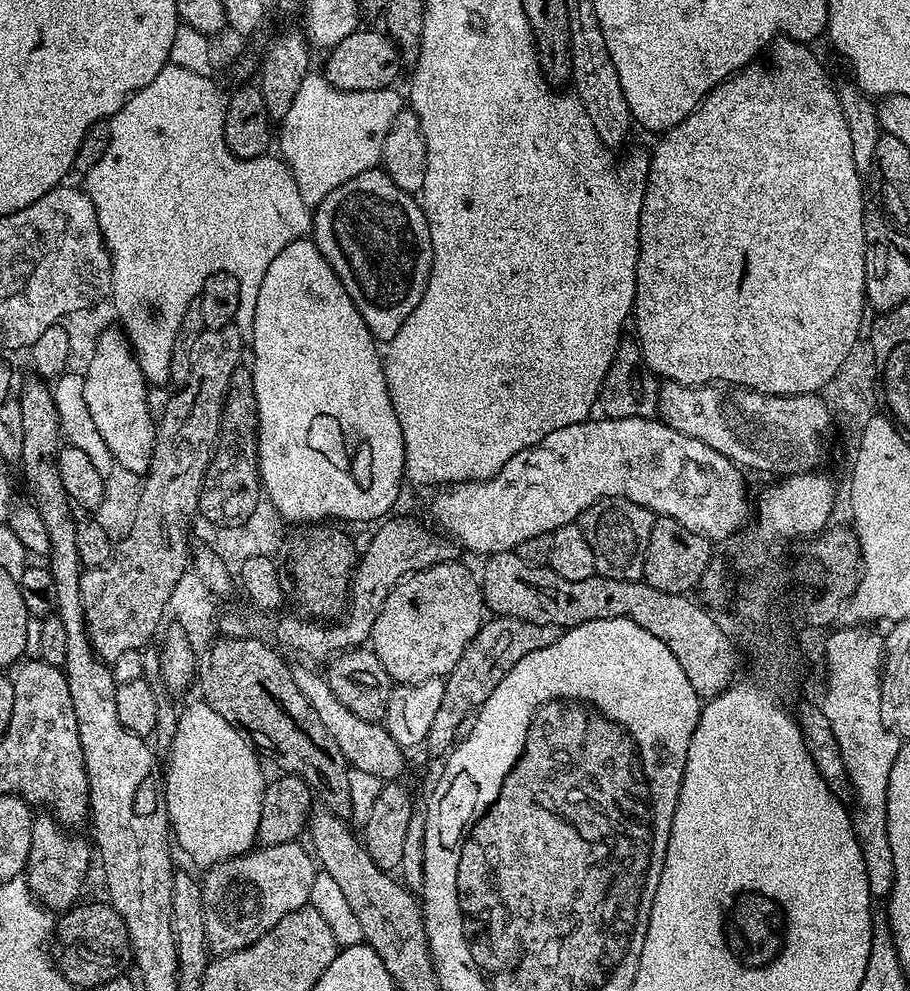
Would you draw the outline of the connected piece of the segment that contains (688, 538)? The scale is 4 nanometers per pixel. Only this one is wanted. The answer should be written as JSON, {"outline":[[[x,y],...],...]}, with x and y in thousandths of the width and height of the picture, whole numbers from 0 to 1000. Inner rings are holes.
{"outline":[[[721,521],[719,531],[714,535],[714,551],[710,551],[710,567],[707,584],[729,597],[759,598],[768,590],[776,575],[785,564],[784,546],[763,535],[754,535],[749,527],[735,521]]]}

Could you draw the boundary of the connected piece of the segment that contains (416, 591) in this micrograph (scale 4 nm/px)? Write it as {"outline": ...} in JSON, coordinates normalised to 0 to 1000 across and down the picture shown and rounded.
{"outline":[[[505,568],[478,569],[452,578],[434,589],[424,603],[409,633],[407,653],[435,690],[454,690],[478,682],[491,683],[532,629],[534,610],[529,586],[524,582],[522,585],[518,575]]]}

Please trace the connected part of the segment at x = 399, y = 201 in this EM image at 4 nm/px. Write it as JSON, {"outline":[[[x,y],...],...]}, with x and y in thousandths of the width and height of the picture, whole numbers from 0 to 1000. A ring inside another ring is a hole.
{"outline":[[[420,172],[399,174],[389,180],[385,180],[385,184],[376,184],[376,188],[363,192],[363,196],[358,196],[358,200],[353,206],[346,207],[342,237],[347,243],[349,252],[358,260],[358,264],[363,264],[363,268],[367,272],[369,280],[376,285],[376,289],[380,289],[380,297],[385,297],[389,309],[393,309],[393,317],[398,317],[398,321],[402,325],[402,329],[408,333],[410,341],[415,345],[431,343],[433,337],[437,337],[437,333],[442,333],[442,325],[446,325],[446,321],[455,313],[455,309],[459,309],[459,305],[466,296],[466,290],[470,288],[470,274],[475,270],[473,228],[466,219],[463,203],[454,195],[443,194],[437,188],[433,188],[430,180]]]}

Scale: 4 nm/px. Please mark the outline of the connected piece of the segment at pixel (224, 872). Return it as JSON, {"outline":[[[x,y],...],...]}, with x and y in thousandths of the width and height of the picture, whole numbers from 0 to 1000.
{"outline":[[[333,851],[281,854],[276,858],[243,868],[223,881],[221,896],[222,928],[225,931],[225,947],[234,962],[260,961],[291,945],[298,936],[320,920],[335,915],[342,906],[342,895],[349,879],[344,861]]]}

